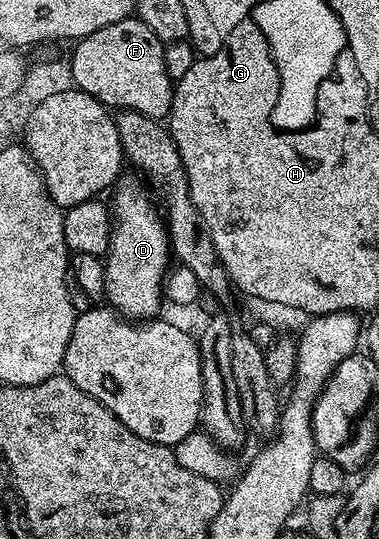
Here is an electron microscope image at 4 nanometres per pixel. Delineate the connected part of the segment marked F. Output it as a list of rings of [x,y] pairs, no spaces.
[[[129,16],[75,43],[70,57],[70,77],[75,89],[94,96],[117,111],[133,110],[157,120],[167,119],[172,107],[174,81],[167,74],[165,43],[139,16]]]

